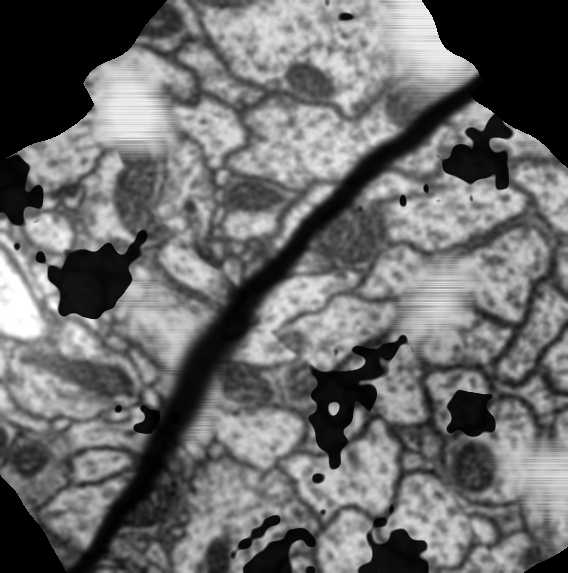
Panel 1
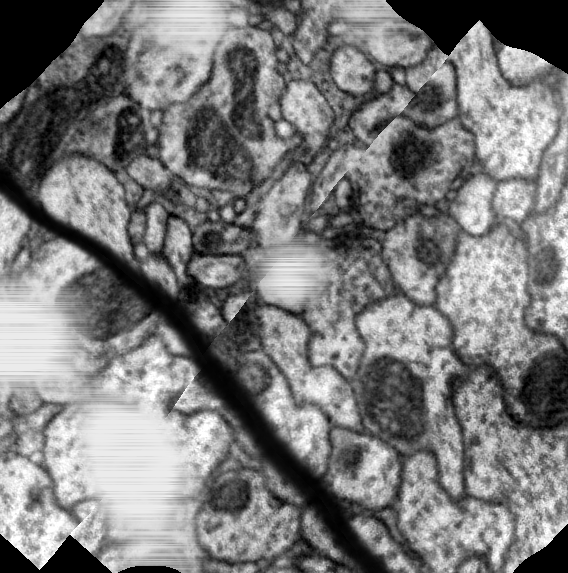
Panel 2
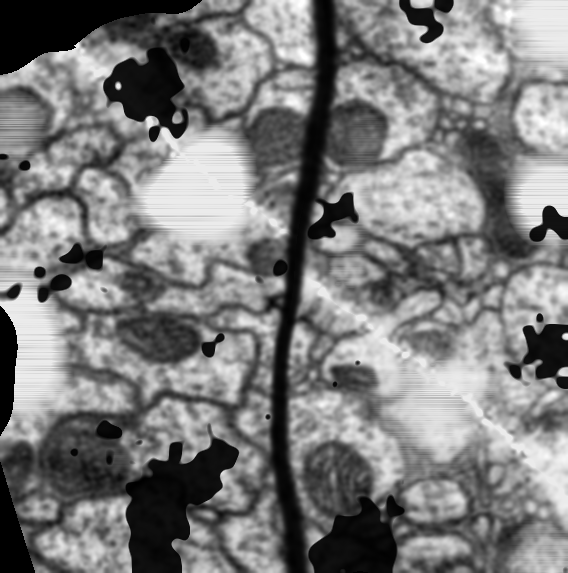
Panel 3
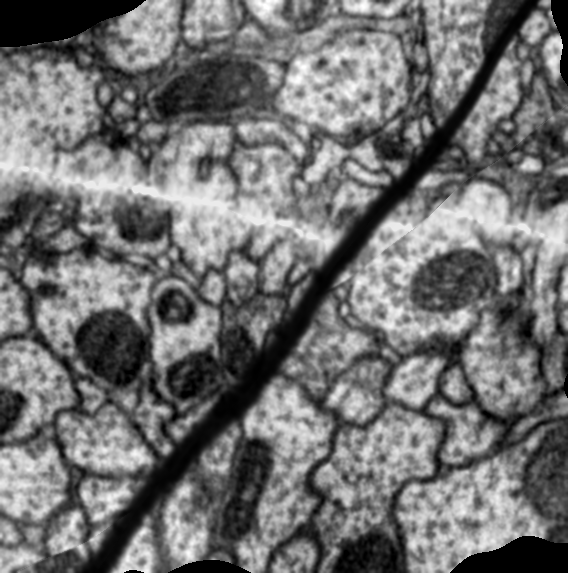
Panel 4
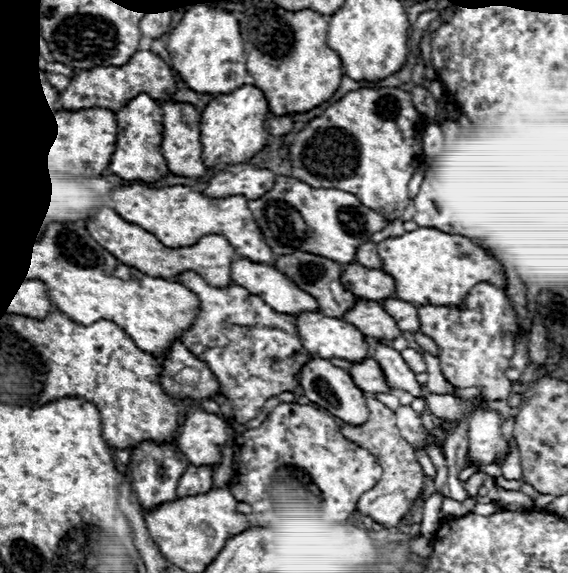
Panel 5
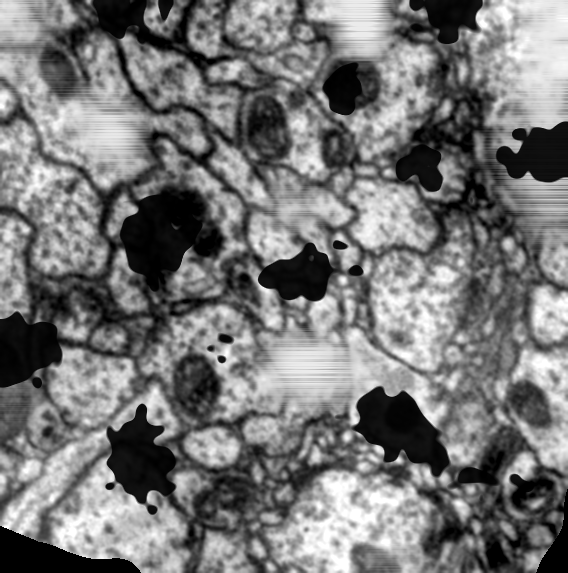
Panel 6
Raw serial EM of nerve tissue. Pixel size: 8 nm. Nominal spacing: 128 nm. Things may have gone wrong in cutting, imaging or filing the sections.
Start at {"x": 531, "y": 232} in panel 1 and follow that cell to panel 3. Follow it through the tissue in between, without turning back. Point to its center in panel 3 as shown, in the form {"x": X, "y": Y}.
{"x": 49, "y": 234}

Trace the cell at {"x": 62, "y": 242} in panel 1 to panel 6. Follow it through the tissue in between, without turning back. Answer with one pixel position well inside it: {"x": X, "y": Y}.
{"x": 214, "y": 448}

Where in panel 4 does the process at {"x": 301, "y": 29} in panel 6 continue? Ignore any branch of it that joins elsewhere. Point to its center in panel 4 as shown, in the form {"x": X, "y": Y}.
{"x": 92, "y": 396}

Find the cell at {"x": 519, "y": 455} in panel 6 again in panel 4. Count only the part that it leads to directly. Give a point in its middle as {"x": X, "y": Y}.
{"x": 355, "y": 1}

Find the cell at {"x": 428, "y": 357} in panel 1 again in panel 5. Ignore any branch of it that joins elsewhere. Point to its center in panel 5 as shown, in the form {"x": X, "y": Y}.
{"x": 139, "y": 156}

